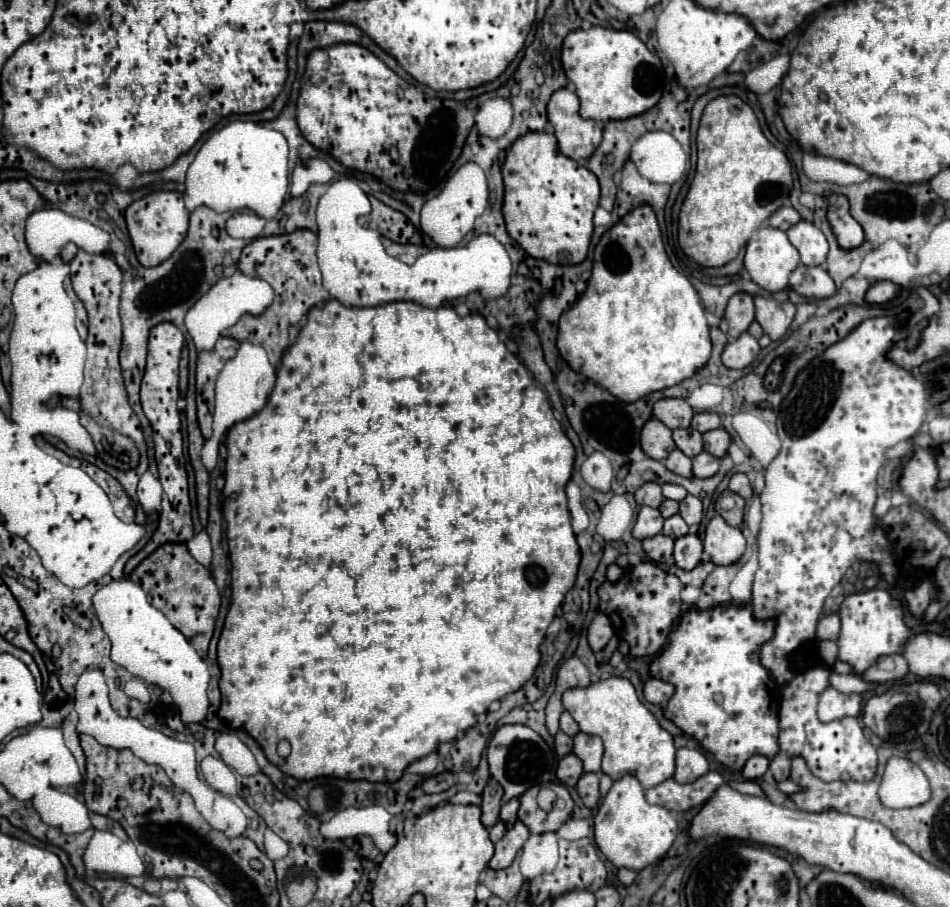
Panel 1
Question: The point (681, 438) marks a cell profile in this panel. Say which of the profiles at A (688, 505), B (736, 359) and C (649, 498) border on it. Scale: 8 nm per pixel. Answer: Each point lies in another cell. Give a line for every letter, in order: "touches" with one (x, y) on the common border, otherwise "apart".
A: apart
B: apart
C: apart

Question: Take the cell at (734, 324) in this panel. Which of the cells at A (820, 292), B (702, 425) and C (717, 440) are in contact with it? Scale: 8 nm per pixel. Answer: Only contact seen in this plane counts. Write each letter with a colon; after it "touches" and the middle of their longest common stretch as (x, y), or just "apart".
A: apart
B: apart
C: apart

